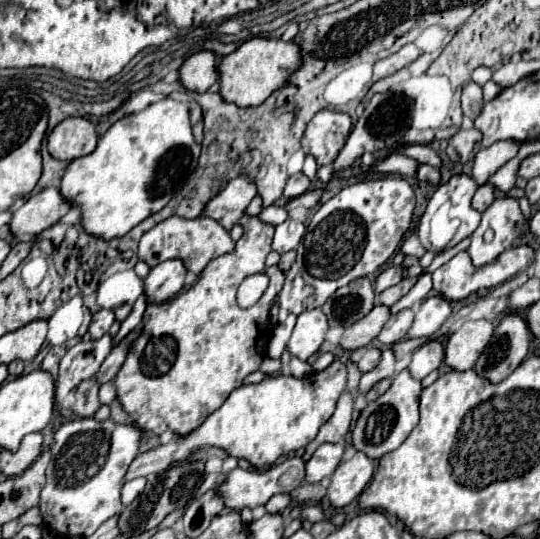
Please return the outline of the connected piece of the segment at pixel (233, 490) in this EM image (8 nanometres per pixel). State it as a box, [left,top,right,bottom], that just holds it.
[220,457,304,511]

